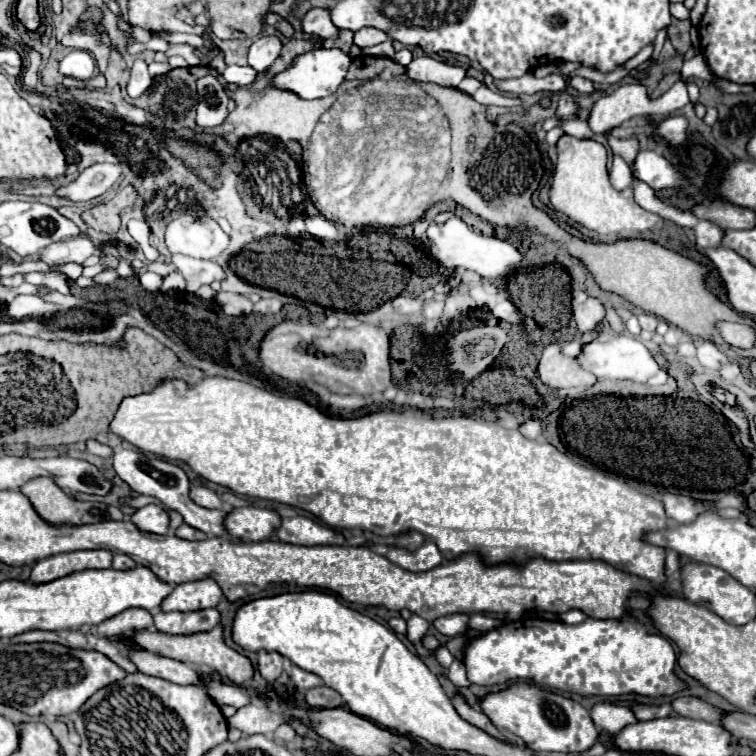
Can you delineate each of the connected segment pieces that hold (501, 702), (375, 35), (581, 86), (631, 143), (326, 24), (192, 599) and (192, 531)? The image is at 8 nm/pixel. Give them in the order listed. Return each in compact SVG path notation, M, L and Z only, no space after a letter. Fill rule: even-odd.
M514 684L502 692L488 694L482 700L482 710L498 730L508 730L508 734L522 738L536 752L580 754L590 750L598 740L598 730L586 708L562 694L532 684Z
M364 28L364 30L358 30L354 34L354 44L358 44L360 48L366 48L366 46L376 46L380 42L384 42L388 36L382 32L382 30L376 30L376 28Z
M574 76L572 80L568 80L570 82L570 86L572 88L576 88L578 92L582 92L582 94L592 94L594 92L594 84L590 82L590 80L586 80L586 78L580 78L580 76Z
M610 138L610 148L614 150L614 154L618 154L626 164L634 164L638 152L640 152L640 142L636 138L628 138L628 140L618 140L618 138Z
M312 8L302 18L302 30L306 34L318 34L320 38L338 38L340 30L334 26L328 8Z
M202 578L196 582L186 582L174 586L174 590L162 600L160 608L164 612L196 612L204 608L216 608L216 604L224 598L220 586L212 582L212 578Z
M188 524L178 526L178 528L174 530L174 534L176 534L178 538L184 538L184 540L206 540L206 538L208 538L204 532L200 532L200 530L196 530L196 528L188 526Z

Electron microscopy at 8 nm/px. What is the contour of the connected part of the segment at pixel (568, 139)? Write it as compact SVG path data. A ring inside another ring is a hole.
M562 134L558 144L558 160L552 174L552 184L548 190L554 210L564 212L568 218L576 220L584 228L594 232L594 242L614 243L619 239L633 239L636 232L652 228L660 218L648 218L632 196L632 190L616 192L608 180L606 168L606 148L596 140L580 140L570 134Z

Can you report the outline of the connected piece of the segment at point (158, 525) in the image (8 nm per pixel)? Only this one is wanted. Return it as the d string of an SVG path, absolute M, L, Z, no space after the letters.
M148 504L140 510L136 510L136 514L132 514L130 520L144 532L152 532L152 534L168 534L170 532L170 516L166 510L162 510L156 504Z

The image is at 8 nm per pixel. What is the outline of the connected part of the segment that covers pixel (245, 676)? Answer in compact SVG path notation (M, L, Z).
M216 626L208 634L190 634L190 636L170 636L170 634L142 630L140 634L134 634L132 638L136 640L136 644L140 648L156 652L160 656L166 656L166 658L172 658L172 660L178 660L184 664L198 664L198 666L206 664L210 670L214 670L216 674L220 674L222 678L228 678L232 684L238 684L238 686L246 684L254 676L250 658L224 644L224 628L222 626Z

